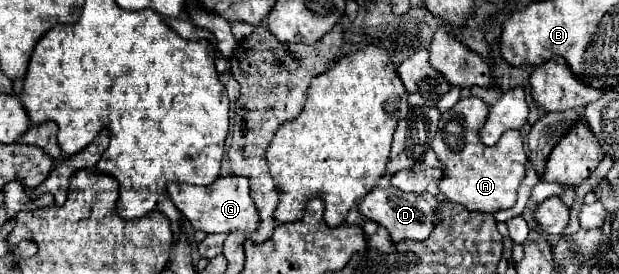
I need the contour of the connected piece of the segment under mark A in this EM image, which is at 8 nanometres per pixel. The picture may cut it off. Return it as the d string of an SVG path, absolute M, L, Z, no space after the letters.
M470 96L458 100L452 110L442 114L432 150L446 168L446 176L438 182L438 188L446 200L456 202L470 212L494 214L514 206L516 192L526 170L526 152L518 130L506 132L494 148L486 148L478 136L478 128L484 124L486 112L488 106L480 98Z

